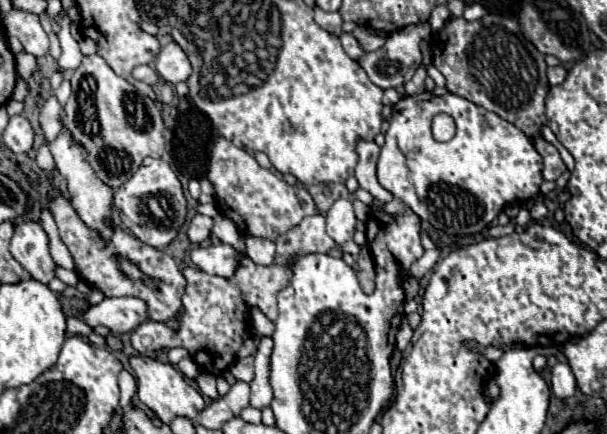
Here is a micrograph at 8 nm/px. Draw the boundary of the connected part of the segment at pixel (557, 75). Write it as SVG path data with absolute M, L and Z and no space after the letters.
M553 66L547 70L547 78L549 78L549 84L555 86L555 84L561 84L567 76L567 70L563 66Z

